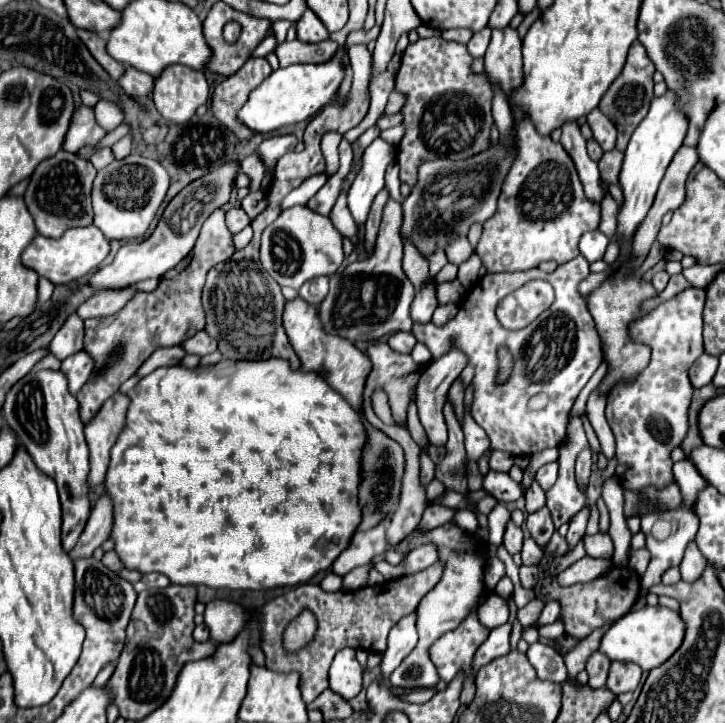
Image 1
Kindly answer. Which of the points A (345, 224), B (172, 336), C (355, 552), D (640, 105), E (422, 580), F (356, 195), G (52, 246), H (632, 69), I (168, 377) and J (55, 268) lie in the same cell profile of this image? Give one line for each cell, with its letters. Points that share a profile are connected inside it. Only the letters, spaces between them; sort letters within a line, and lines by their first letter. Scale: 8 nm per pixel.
A
B
C
D H
E
F
G J
I

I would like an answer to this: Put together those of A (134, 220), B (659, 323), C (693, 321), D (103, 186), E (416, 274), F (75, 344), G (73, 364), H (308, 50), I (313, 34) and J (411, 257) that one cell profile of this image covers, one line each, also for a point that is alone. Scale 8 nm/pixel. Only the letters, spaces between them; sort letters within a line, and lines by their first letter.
A D
B C
E J
F
G
H
I

